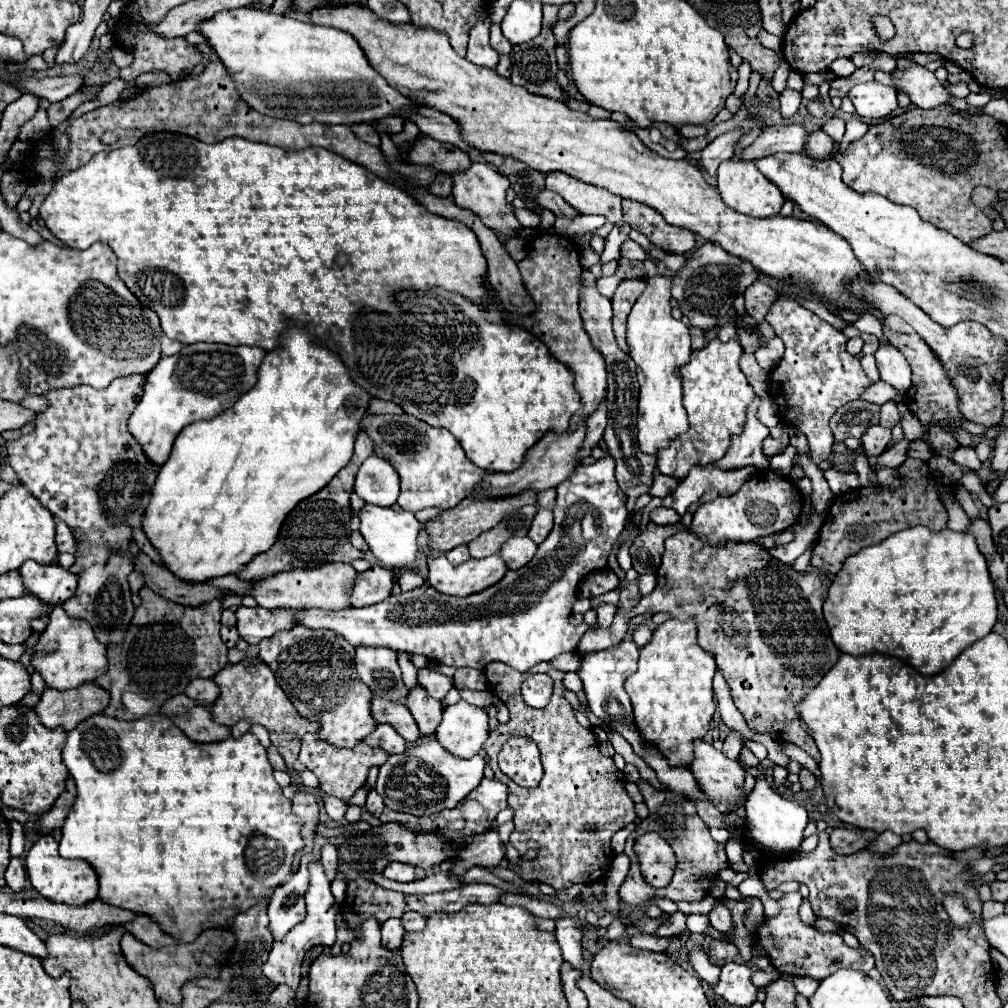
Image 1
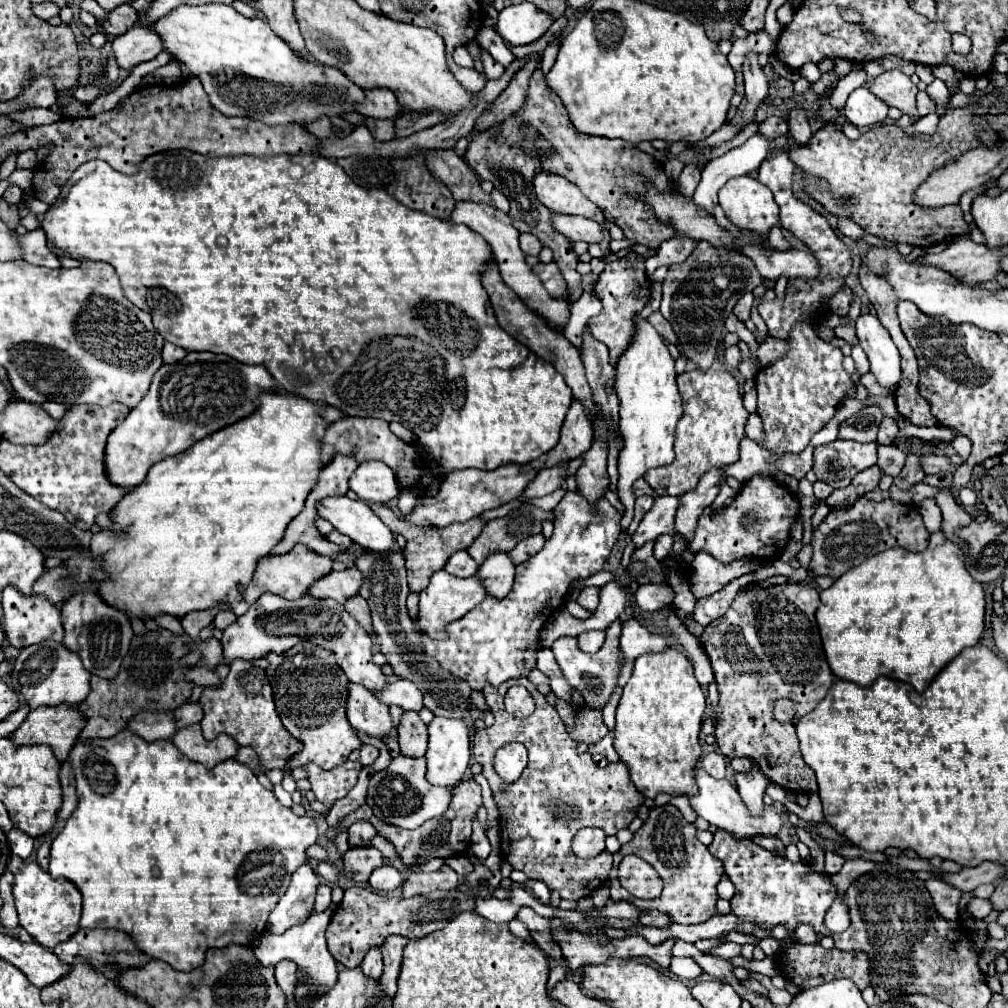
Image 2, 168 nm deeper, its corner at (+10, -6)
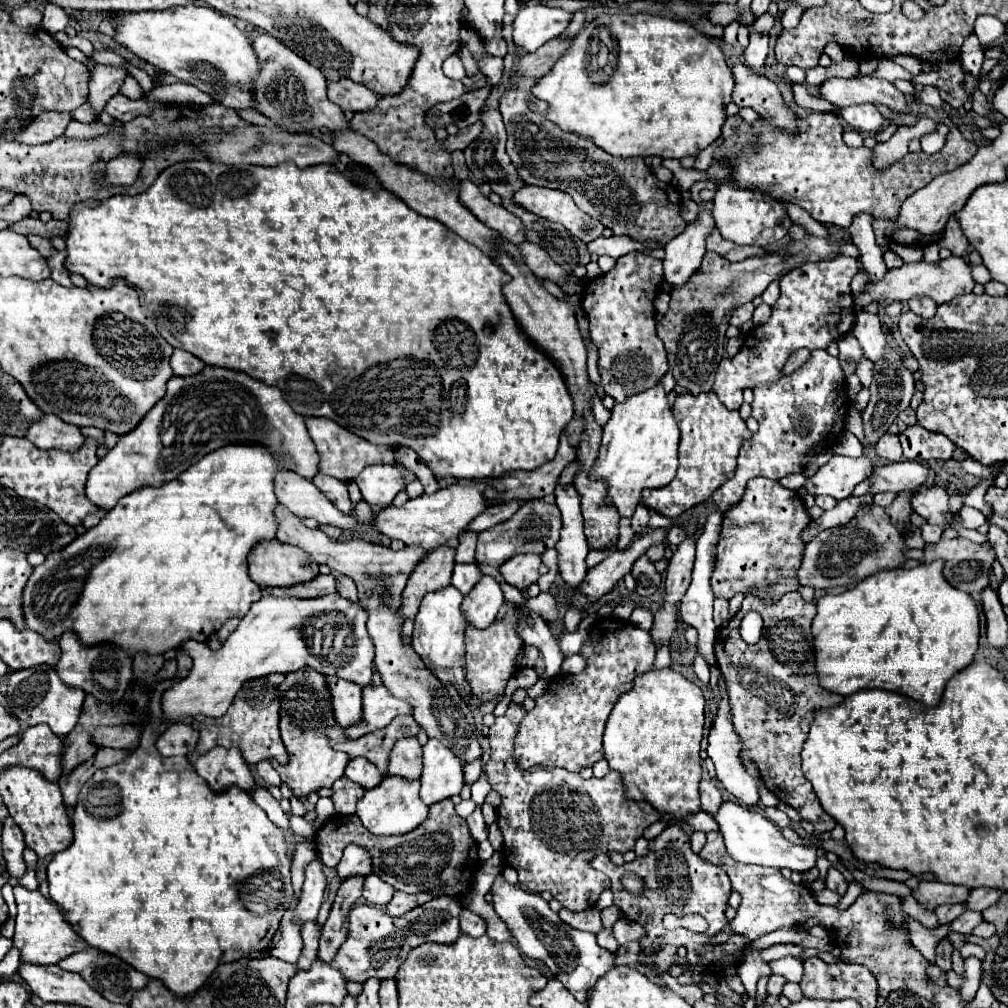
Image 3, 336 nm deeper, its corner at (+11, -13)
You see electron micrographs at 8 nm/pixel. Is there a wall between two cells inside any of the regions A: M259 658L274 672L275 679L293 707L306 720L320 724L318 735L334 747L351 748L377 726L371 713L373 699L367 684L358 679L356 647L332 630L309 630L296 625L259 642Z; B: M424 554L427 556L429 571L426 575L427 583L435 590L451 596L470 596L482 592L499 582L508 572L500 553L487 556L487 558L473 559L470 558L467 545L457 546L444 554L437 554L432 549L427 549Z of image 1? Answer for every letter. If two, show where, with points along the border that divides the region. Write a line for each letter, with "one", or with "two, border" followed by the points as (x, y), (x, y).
A: one
B: two, border (444, 554), (453, 564), (460, 564), (470, 558)

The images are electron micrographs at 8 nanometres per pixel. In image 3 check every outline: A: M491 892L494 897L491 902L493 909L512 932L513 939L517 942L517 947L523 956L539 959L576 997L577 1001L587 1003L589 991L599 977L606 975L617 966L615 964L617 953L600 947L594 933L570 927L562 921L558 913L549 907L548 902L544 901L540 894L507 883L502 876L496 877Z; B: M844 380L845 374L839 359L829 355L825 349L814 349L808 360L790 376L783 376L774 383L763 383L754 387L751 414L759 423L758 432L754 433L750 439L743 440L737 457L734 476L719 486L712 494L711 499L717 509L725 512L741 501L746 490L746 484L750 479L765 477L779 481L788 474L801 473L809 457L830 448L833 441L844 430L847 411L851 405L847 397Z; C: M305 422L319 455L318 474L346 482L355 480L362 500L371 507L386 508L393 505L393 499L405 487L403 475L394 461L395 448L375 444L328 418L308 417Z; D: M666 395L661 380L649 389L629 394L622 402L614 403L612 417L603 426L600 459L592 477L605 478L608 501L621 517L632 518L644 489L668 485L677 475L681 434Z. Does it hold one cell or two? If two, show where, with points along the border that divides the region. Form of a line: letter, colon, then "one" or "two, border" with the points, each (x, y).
A: one
B: one
C: two, border (395, 463), (369, 464), (355, 477), (355, 480)
D: one

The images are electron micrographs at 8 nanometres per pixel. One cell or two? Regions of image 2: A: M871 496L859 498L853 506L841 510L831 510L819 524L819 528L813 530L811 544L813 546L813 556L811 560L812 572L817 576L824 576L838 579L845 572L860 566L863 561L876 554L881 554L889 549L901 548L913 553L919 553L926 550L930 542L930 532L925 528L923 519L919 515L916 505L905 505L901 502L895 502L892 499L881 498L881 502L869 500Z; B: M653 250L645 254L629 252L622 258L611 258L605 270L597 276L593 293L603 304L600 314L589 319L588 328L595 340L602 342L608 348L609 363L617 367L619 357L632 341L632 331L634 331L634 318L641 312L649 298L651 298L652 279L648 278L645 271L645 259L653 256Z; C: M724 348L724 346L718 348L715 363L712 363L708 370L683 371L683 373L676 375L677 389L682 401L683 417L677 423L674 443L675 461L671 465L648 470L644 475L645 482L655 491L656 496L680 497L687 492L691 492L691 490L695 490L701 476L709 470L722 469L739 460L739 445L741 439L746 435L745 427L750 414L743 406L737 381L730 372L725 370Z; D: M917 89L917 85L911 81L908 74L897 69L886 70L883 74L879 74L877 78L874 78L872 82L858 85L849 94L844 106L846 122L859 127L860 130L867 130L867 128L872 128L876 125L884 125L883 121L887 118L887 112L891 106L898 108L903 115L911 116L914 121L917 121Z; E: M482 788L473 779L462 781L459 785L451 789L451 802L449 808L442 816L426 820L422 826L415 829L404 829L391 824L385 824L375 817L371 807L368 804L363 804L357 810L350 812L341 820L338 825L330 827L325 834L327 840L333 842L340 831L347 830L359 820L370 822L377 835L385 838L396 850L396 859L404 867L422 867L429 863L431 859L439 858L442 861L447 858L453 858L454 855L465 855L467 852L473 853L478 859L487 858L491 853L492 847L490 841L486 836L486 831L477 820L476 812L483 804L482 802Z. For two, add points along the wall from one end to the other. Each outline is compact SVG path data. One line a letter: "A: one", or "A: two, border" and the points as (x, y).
A: one
B: one
C: one
D: two, border (862, 85), (876, 95), (889, 106)
E: two, border (475, 814), (471, 825), (469, 851)

